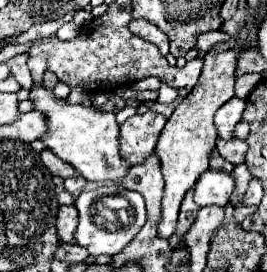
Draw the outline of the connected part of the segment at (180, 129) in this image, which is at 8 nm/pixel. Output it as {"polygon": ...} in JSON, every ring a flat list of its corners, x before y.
{"polygon":[[244,27,240,31,240,47,236,49,226,49,224,45,216,45,212,47,206,55,204,55,204,69,200,75,200,81,196,83,196,87,184,97,184,101,174,109,174,113,170,115,170,119,166,121,154,155,160,161,160,169,164,175,164,195,162,195,162,215,160,215,160,237,170,239,176,231,176,219,178,219,178,209,180,203,186,195,188,189,192,189,196,185,196,181,200,179,200,175,208,169,208,159,210,159,210,151,214,149,214,143,218,139,216,127,212,123,214,113,234,95,234,67,236,67,236,57,238,51,242,47,248,45,246,41,248,37,248,29]]}

